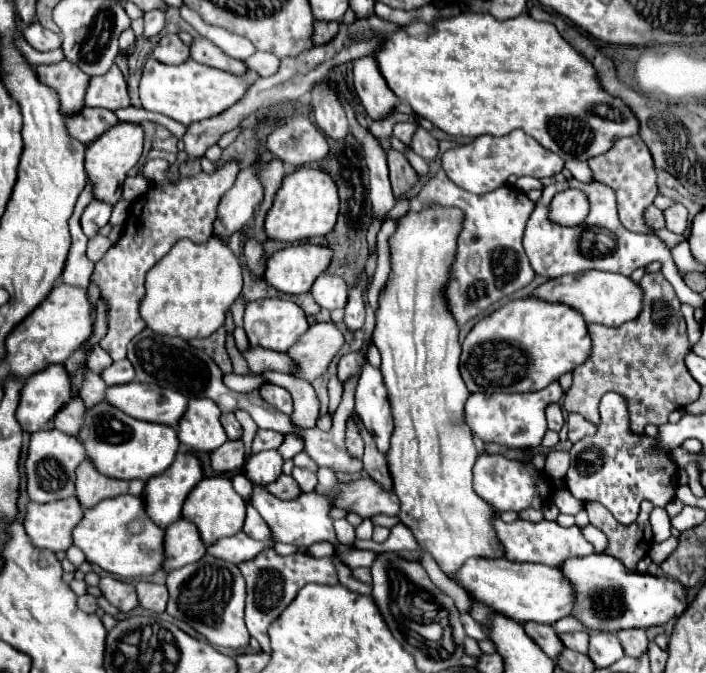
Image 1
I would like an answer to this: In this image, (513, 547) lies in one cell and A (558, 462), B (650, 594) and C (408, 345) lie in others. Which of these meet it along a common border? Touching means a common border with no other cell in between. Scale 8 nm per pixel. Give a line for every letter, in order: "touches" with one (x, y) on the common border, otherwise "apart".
A: apart
B: touches (577, 557)
C: touches (497, 536)

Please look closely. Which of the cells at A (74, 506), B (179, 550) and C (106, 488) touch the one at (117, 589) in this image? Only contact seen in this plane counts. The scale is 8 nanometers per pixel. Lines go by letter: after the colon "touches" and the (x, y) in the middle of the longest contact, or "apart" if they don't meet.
A: apart
B: apart
C: apart

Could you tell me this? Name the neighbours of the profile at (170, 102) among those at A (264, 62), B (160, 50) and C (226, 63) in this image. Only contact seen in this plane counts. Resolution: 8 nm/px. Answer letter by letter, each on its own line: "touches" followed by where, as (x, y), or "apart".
A: touches (256, 71)
B: touches (168, 63)
C: touches (217, 67)

